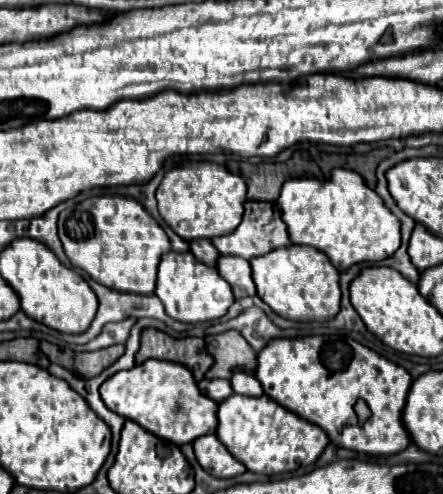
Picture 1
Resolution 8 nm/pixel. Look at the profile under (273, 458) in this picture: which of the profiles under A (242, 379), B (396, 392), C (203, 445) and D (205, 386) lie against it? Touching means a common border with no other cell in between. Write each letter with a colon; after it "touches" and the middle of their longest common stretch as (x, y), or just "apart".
A: touches (247, 395)
B: touches (298, 416)
C: touches (229, 452)
D: touches (225, 399)

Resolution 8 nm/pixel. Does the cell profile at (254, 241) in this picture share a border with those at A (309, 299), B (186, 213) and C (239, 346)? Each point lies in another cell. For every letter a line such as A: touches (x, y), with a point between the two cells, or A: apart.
A: touches (270, 251)
B: touches (236, 227)
C: apart

